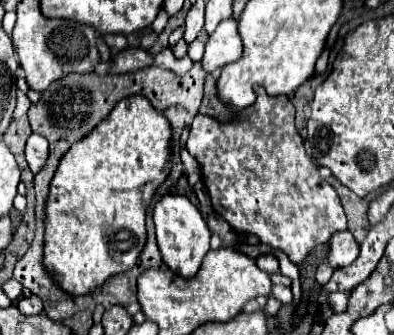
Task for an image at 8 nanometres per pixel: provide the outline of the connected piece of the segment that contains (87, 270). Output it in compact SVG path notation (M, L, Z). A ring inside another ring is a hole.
M132 95L116 103L106 121L88 133L78 145L72 145L62 157L50 183L46 201L46 239L44 265L48 273L70 295L86 295L106 279L132 269L146 243L146 209L156 189L168 177L170 161L170 123L142 95Z

